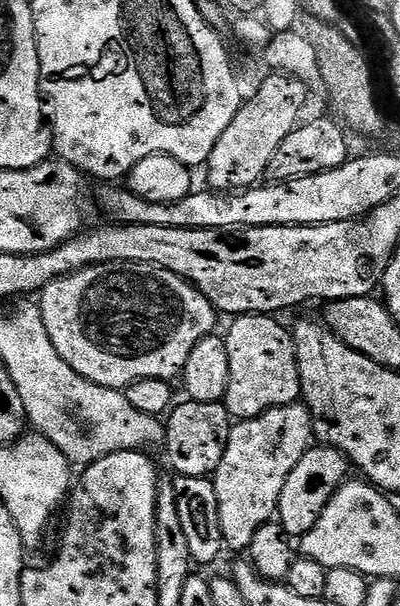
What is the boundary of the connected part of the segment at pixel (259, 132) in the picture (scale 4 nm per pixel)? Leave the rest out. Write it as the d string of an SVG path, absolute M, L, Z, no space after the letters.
M271 73L267 76L259 91L242 104L235 121L227 125L223 137L215 141L215 149L211 149L207 164L208 186L214 192L229 193L256 186L268 172L271 158L278 151L279 145L300 122L299 115L307 101L308 87L290 75Z

